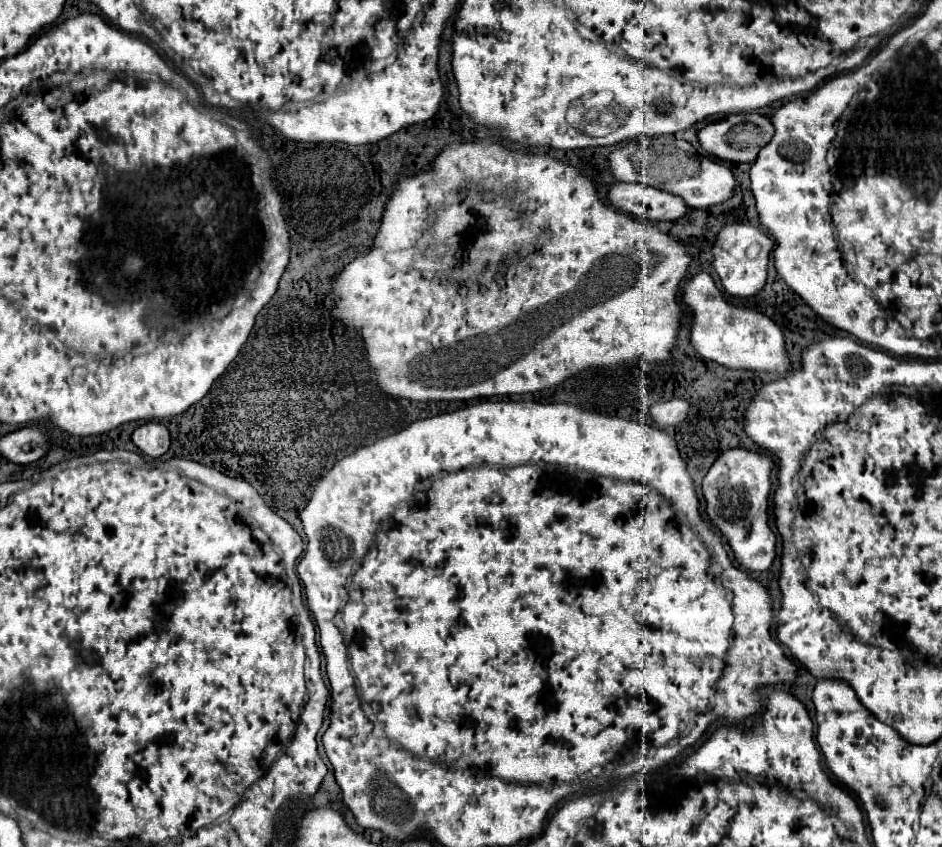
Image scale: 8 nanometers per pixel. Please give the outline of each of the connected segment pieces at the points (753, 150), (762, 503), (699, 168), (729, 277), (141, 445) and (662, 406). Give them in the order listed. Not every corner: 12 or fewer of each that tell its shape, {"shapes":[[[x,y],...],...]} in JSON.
{"shapes":[[[736,113],[700,133],[706,153],[750,163],[774,137],[758,113]],[[722,453],[702,481],[708,517],[748,571],[776,555],[774,459]],[[638,137],[610,153],[618,181],[694,209],[734,197],[736,179],[688,141]],[[752,225],[724,227],[712,249],[724,289],[756,295],[772,239]],[[148,421],[132,433],[132,441],[150,457],[170,447],[166,425]],[[684,399],[656,403],[650,409],[660,429],[686,419],[690,403]]]}

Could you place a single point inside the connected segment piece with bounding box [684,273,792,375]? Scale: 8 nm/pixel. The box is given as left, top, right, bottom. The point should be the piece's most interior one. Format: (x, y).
(737, 337)

